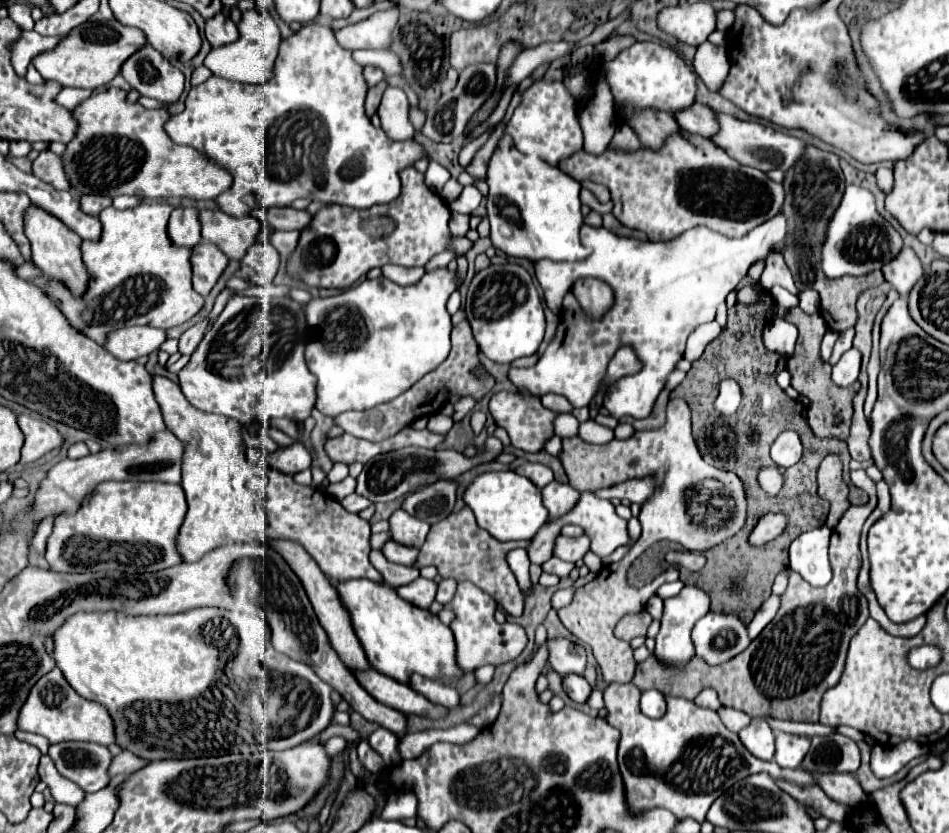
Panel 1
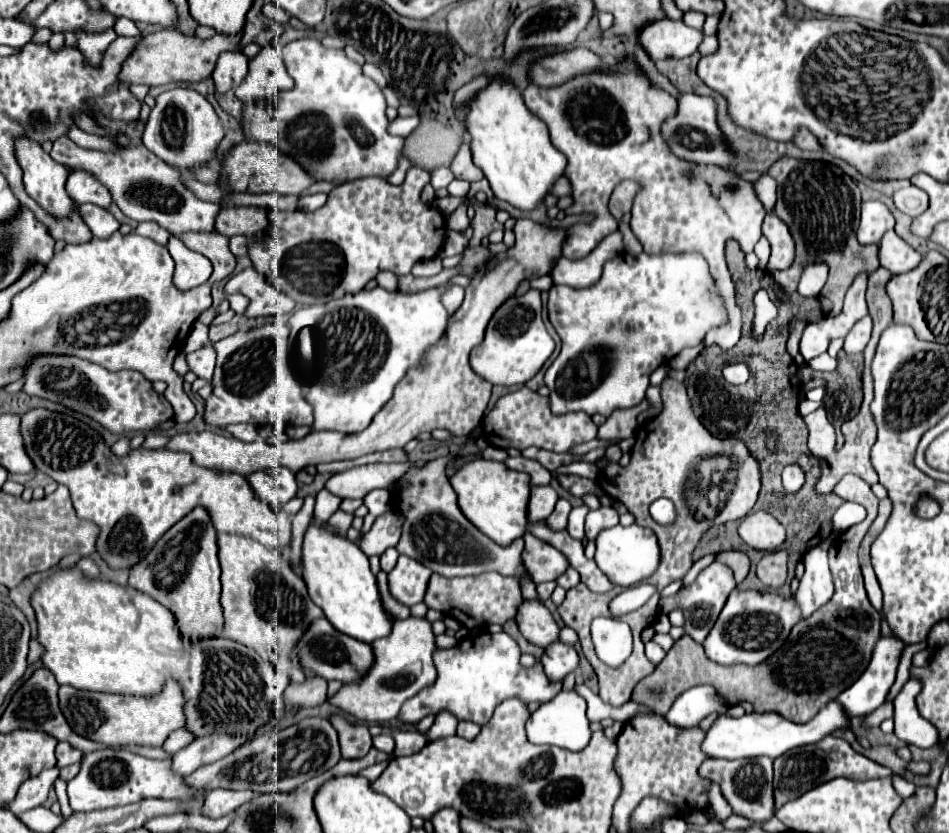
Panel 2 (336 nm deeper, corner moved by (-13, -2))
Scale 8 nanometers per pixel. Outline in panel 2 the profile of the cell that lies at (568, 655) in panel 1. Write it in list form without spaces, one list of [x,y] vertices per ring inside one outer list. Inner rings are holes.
[[[524,602],[524,606],[520,606],[520,616],[516,616],[516,622],[524,638],[534,646],[548,648],[560,640],[560,626],[542,602]]]

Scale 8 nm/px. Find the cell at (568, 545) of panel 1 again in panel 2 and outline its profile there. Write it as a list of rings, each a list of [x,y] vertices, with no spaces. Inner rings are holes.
[[[524,534],[524,552],[522,560],[526,564],[526,570],[532,574],[534,584],[540,584],[544,580],[556,580],[560,574],[564,574],[570,568],[568,558],[556,550],[554,546],[540,542],[538,538],[532,538],[532,534]]]

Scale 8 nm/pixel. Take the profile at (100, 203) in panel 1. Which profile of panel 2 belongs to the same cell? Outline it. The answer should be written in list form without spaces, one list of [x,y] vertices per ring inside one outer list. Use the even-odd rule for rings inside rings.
[[[70,170],[70,178],[66,182],[66,192],[76,204],[96,204],[100,208],[108,208],[112,204],[112,196],[104,184],[100,184],[92,174],[82,170]]]

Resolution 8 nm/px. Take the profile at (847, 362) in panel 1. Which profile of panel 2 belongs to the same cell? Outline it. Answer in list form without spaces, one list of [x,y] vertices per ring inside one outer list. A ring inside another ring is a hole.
[[[868,316],[868,318],[862,318],[850,330],[850,334],[844,340],[844,352],[846,354],[862,354],[866,344],[868,344],[868,340],[870,340],[870,332],[872,332],[872,320]]]

